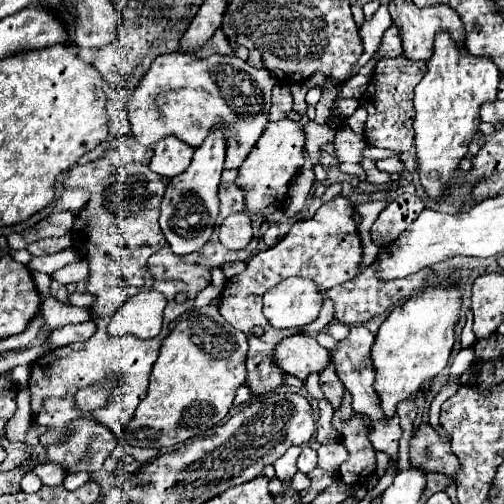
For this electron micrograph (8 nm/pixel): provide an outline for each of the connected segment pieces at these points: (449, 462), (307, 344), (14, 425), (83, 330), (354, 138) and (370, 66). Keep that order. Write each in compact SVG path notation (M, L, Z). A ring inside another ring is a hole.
M422 421L414 429L410 439L410 461L424 473L436 471L450 479L456 479L462 467L460 459L452 453L450 441L442 439L442 435L428 421Z
M292 335L284 339L276 351L274 351L276 363L290 375L298 377L300 381L306 381L310 373L320 373L324 367L328 367L330 353L314 337L308 335Z
M20 389L18 391L18 409L14 413L14 417L8 421L8 437L14 441L24 441L24 433L28 429L28 425L32 423L32 409L30 409L30 391L28 389Z
M86 321L86 323L76 323L76 325L64 325L62 329L56 329L50 333L48 343L52 349L70 345L70 343L82 343L86 339L90 339L96 331L94 321Z
M342 125L336 131L336 139L334 139L334 153L340 159L340 171L342 173L350 173L350 175L358 175L361 181L365 181L366 173L362 169L362 151L366 149L366 139L360 133L354 133L348 125Z
M370 59L354 77L350 77L346 83L340 85L340 93L338 93L338 99L348 99L348 97L354 97L354 99L360 99L374 75L374 63L376 59Z

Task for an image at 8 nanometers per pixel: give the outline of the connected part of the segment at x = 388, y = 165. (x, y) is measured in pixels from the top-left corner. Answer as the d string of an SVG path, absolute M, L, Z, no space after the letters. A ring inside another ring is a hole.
M394 156L390 158L377 160L376 167L380 171L385 171L392 174L401 173L404 168L404 164L401 160L399 160L397 156Z

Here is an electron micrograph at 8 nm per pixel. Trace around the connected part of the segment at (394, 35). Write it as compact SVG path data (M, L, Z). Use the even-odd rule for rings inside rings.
M392 25L384 33L382 43L380 43L380 47L378 47L374 57L396 57L396 55L402 55L402 43L400 43L400 35L398 35L396 27Z

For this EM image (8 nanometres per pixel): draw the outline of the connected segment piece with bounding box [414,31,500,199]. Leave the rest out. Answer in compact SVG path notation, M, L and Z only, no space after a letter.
M438 31L434 39L434 53L426 67L428 71L414 91L414 141L422 187L430 199L438 199L478 131L480 105L496 99L500 71L490 57L472 55L462 43L456 43L448 31Z

